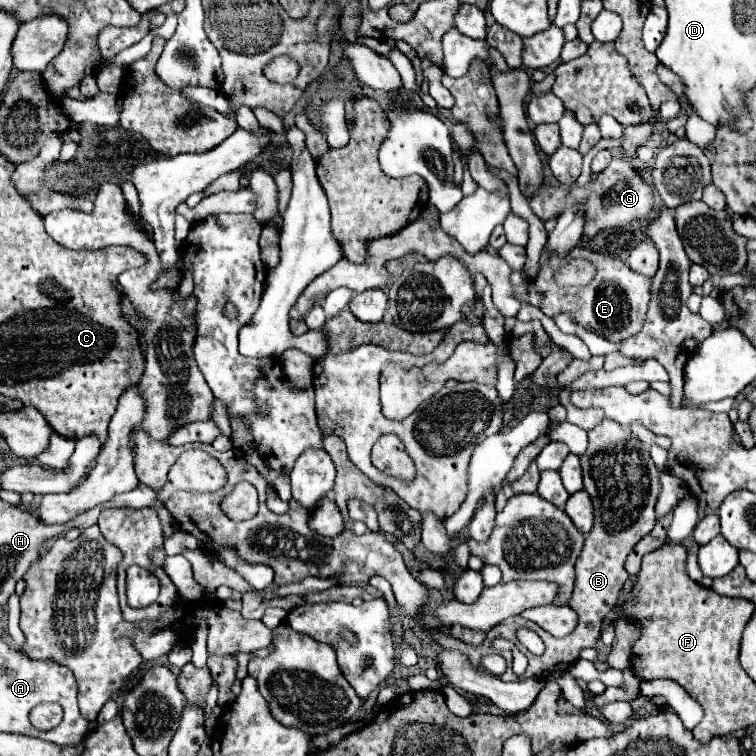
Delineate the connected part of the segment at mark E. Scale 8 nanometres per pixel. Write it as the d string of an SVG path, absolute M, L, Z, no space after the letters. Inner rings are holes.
M577 245L575 249L569 251L569 255L571 257L583 257L583 259L589 259L591 263L595 263L595 267L597 267L595 279L587 287L559 289L559 285L555 285L553 273L555 273L555 269L559 269L561 257L551 255L541 265L537 277L533 279L535 289L543 295L543 301L541 301L539 309L549 317L555 317L559 313L569 313L575 323L579 323L587 331L593 331L593 333L605 337L607 341L619 343L623 339L629 339L629 337L637 335L643 327L643 321L645 321L645 311L647 311L649 299L651 299L653 279L631 271L631 267L627 263L619 261L619 259L605 257L603 253L595 253L587 247Z

